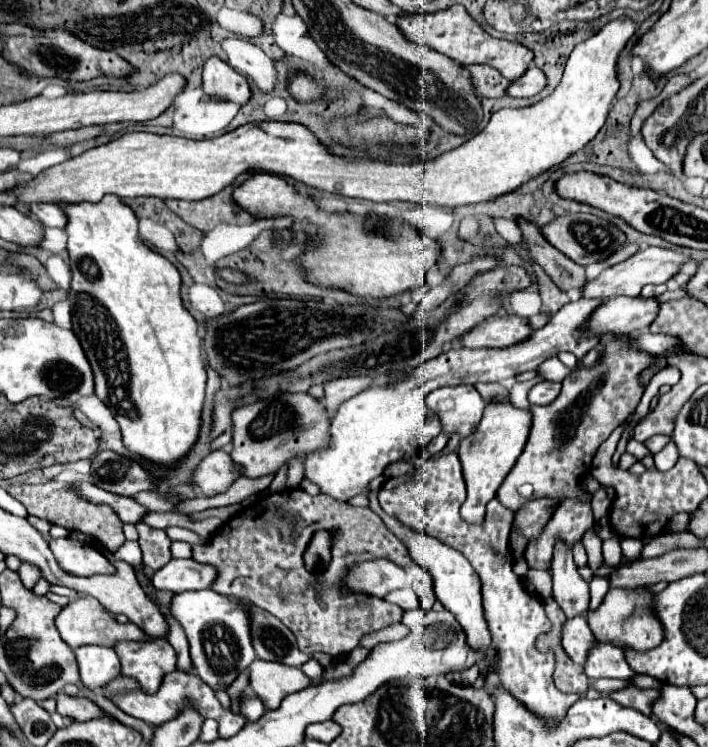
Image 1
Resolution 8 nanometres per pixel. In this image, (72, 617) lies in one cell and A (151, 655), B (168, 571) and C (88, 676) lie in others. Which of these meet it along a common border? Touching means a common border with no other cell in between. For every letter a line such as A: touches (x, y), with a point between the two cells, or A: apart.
A: touches (129, 640)
B: apart
C: touches (93, 644)

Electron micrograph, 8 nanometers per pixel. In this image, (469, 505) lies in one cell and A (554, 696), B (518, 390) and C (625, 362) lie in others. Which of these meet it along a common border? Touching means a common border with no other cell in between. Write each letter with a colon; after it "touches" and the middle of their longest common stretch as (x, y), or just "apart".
A: touches (466, 496)
B: touches (516, 407)
C: touches (519, 455)

